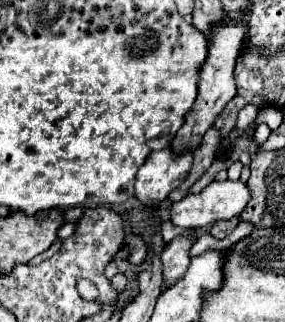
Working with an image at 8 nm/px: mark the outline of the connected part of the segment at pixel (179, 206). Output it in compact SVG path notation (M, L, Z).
M212 181L200 193L188 193L184 199L174 201L170 221L178 227L204 227L240 215L248 201L250 193L242 181Z

